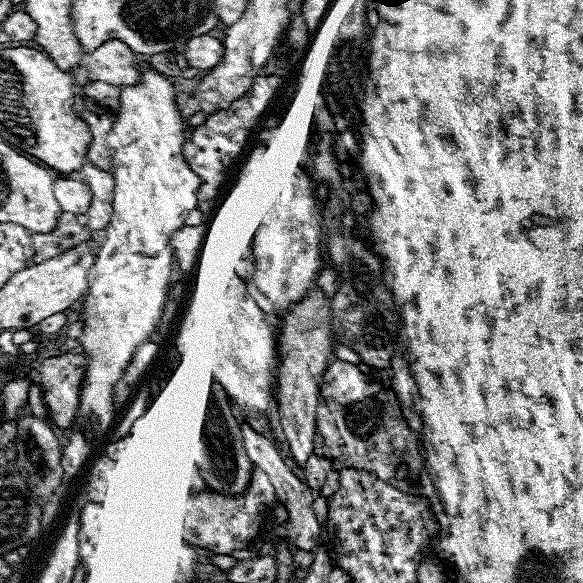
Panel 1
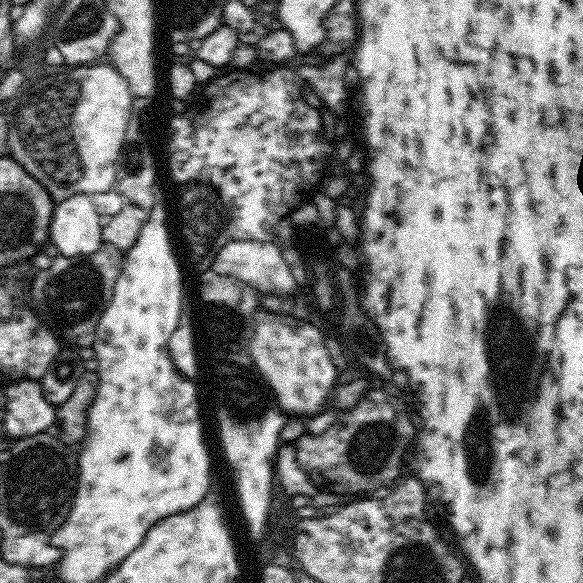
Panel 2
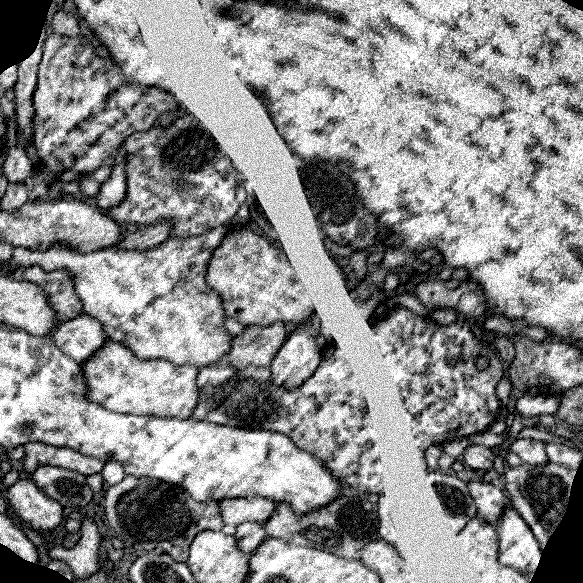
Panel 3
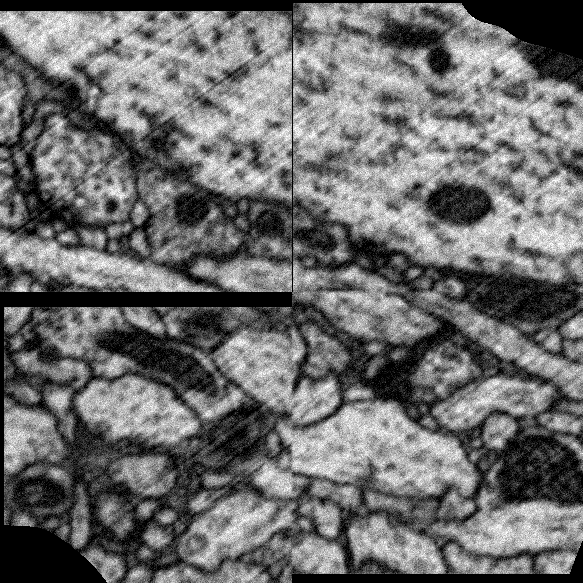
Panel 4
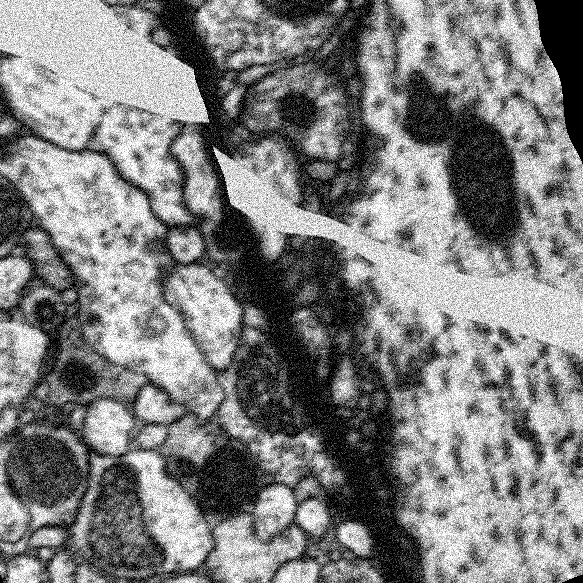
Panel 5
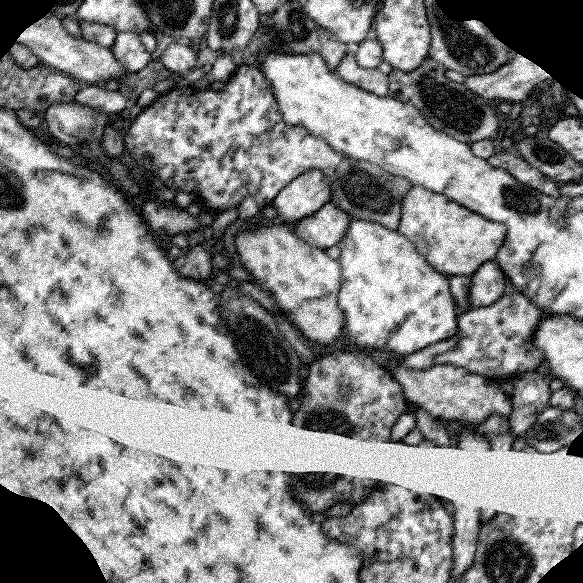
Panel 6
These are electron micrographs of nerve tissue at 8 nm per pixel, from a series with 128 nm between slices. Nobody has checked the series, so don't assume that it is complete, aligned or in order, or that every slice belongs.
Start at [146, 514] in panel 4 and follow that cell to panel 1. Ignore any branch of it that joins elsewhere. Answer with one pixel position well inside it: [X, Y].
[35, 398]

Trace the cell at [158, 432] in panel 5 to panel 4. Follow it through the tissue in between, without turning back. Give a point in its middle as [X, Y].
[326, 516]

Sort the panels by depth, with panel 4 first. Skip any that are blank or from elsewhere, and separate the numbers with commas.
4, 1, 6, 3, 2, 5

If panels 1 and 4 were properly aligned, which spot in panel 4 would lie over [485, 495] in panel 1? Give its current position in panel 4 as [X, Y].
[155, 69]

